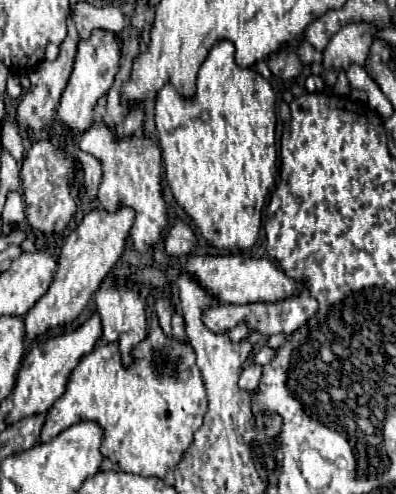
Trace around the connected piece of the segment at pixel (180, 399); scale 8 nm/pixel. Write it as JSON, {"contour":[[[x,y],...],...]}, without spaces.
{"contour":[[[155,314],[151,318],[147,338],[133,348],[131,356],[133,364],[123,366],[117,342],[97,344],[93,352],[83,356],[77,368],[71,372],[65,394],[47,412],[47,420],[43,424],[39,442],[49,442],[59,432],[81,420],[93,420],[105,430],[101,446],[103,456],[107,456],[113,464],[119,464],[123,472],[163,478],[181,462],[183,454],[193,442],[195,430],[199,430],[203,424],[203,416],[207,412],[205,386],[201,380],[201,372],[195,364],[197,356],[193,346],[189,342],[179,342],[175,336],[165,336]]]}

